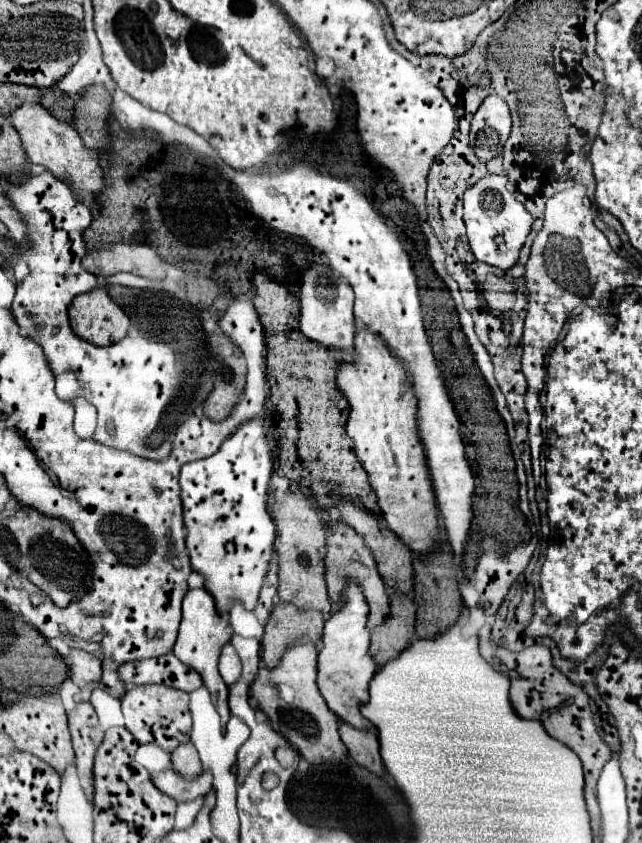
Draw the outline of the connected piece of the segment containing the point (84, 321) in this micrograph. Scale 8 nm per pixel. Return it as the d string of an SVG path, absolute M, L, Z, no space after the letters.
M105 288L77 296L69 306L71 328L79 338L95 346L111 346L127 336L131 320L109 298Z

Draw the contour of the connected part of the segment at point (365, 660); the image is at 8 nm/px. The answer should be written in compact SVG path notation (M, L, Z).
M349 584L343 606L329 616L323 630L323 650L319 652L317 686L327 706L339 716L339 720L351 724L357 730L371 730L371 722L359 712L359 706L369 702L369 682L377 670L369 654L369 630L367 630L369 606L357 584Z

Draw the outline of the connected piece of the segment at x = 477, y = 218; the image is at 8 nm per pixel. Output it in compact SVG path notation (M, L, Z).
M487 174L475 186L465 192L465 228L473 256L479 262L509 270L517 264L519 252L531 232L535 218L529 210L513 198L507 190L507 178L503 174Z

